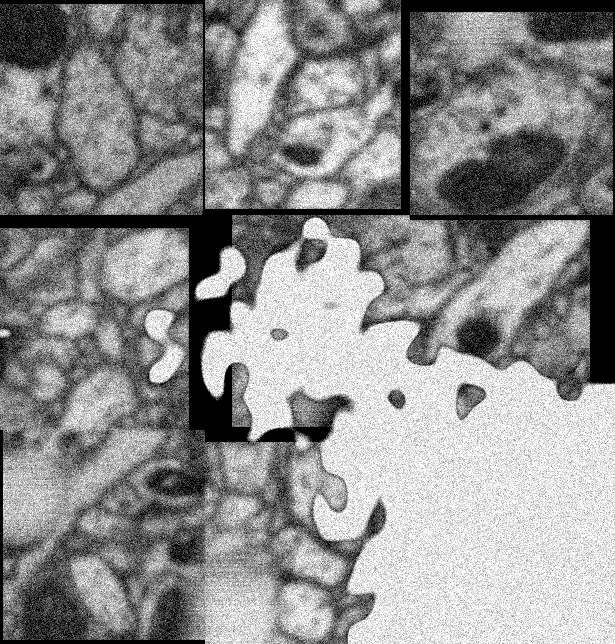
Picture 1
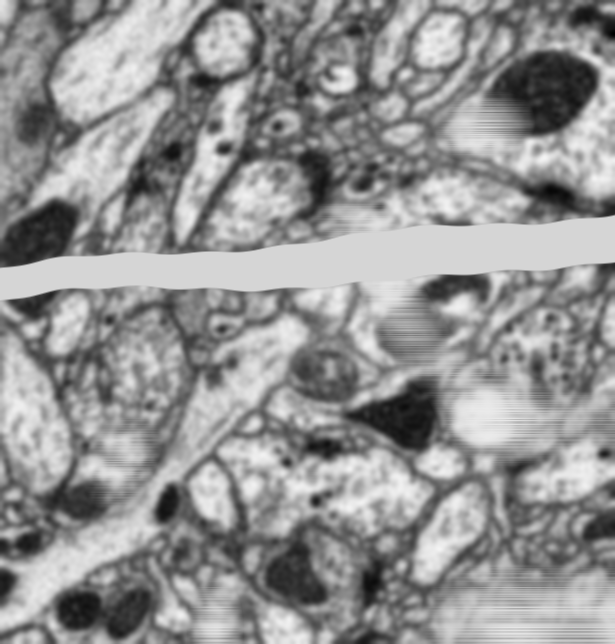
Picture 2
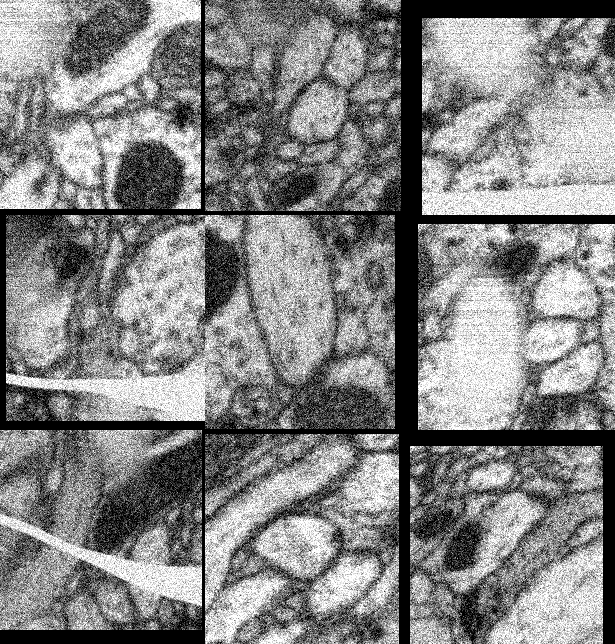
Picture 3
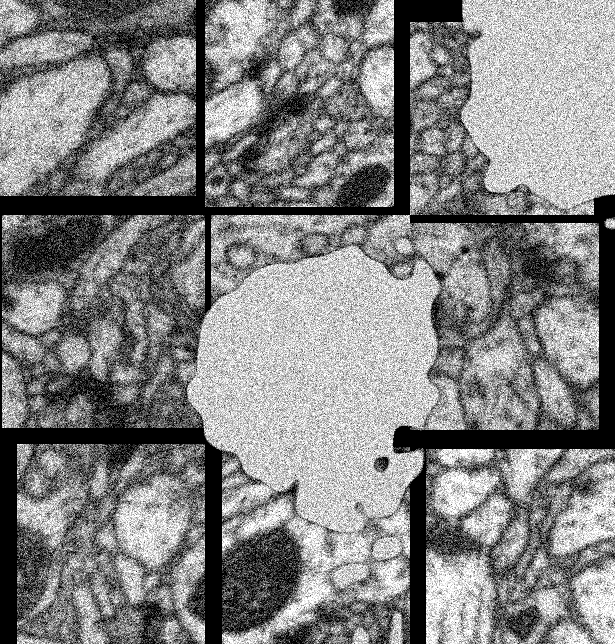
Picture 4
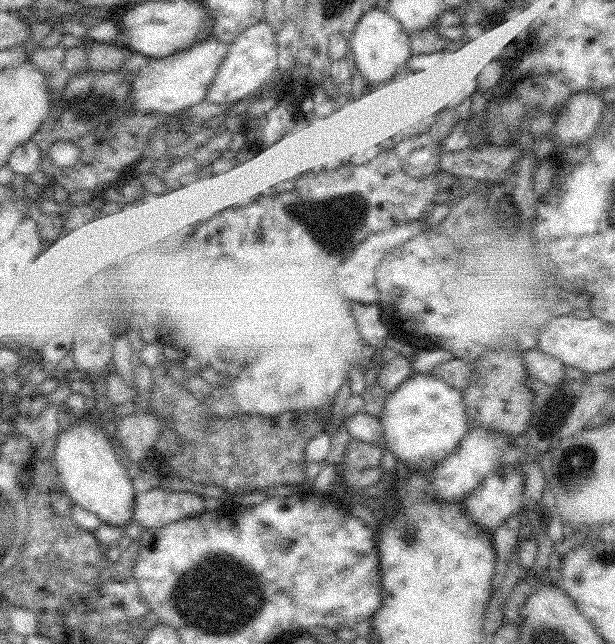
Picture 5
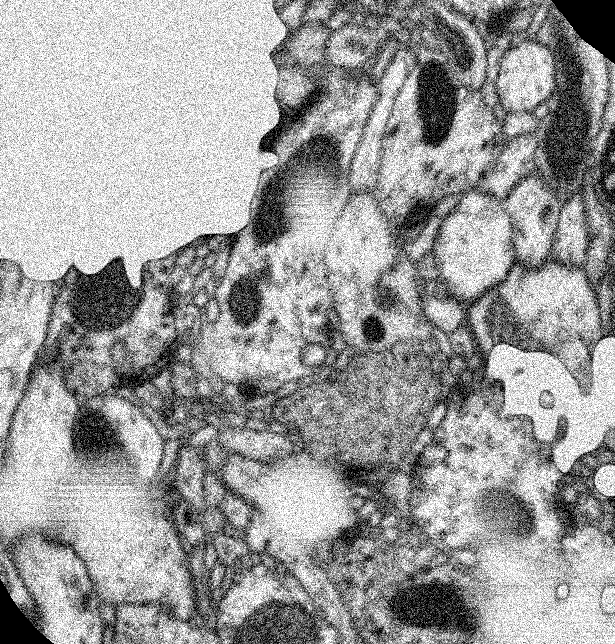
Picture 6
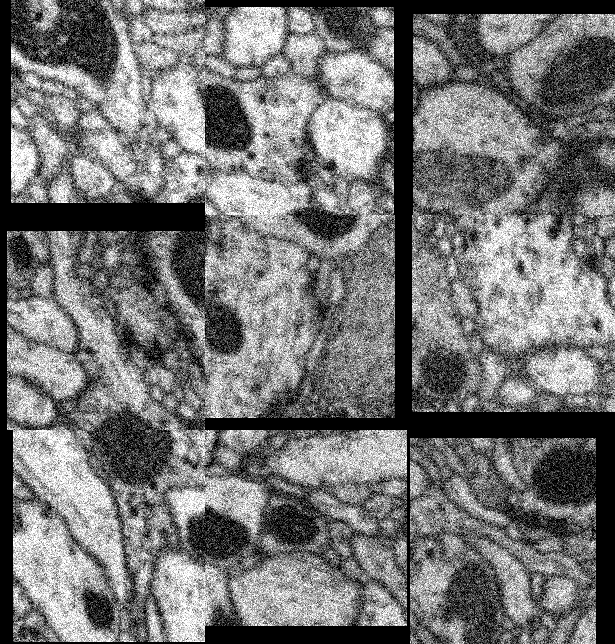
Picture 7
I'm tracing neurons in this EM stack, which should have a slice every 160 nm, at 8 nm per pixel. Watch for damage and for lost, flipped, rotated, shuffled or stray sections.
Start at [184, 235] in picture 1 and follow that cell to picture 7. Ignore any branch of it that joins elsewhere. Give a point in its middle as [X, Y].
[349, 140]

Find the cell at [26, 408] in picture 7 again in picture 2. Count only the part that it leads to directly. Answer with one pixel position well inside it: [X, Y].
[228, 41]

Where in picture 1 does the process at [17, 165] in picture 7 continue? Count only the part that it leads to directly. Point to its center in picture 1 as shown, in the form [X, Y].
[306, 611]

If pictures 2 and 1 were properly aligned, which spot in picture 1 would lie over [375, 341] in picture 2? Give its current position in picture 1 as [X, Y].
[443, 195]

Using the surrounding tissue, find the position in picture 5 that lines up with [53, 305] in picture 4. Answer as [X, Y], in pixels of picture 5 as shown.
[19, 265]

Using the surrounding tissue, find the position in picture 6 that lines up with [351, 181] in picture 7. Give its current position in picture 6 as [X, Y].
[432, 274]

